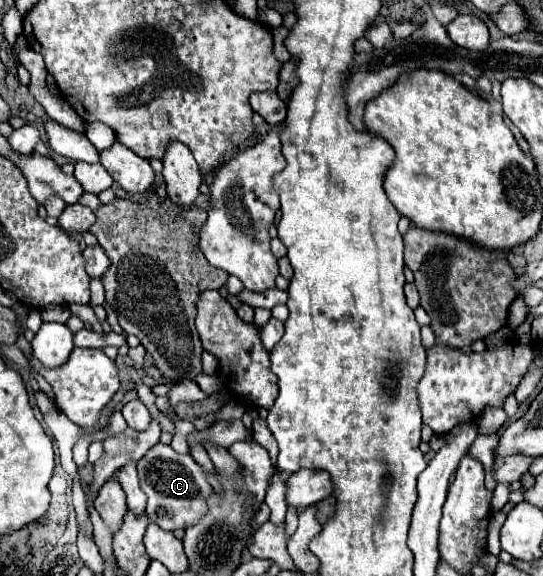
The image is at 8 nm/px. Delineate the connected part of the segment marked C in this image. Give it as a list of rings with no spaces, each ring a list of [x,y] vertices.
[[[158,442],[146,452],[144,458],[138,460],[138,478],[142,492],[148,496],[146,514],[150,522],[158,524],[160,528],[168,532],[186,528],[198,522],[200,516],[206,512],[206,498],[212,494],[212,486],[190,454],[178,454],[176,450],[172,450],[172,446]]]

